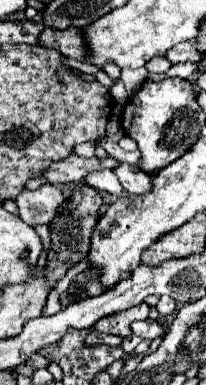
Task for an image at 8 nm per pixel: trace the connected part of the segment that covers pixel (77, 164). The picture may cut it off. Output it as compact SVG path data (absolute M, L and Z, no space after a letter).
M73 152L63 162L53 164L47 170L47 176L43 176L43 180L29 180L27 182L27 188L35 190L43 182L51 182L51 184L75 184L75 182L81 182L89 172L107 170L107 168L113 170L117 164L119 164L119 160L115 160L113 156L105 156L105 158L97 158L97 156L83 158L83 156L77 156Z

